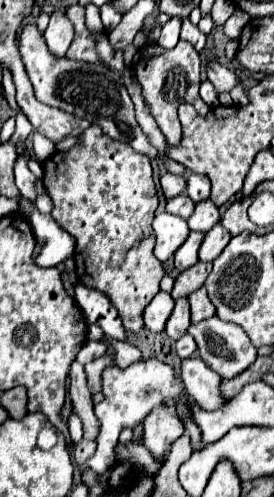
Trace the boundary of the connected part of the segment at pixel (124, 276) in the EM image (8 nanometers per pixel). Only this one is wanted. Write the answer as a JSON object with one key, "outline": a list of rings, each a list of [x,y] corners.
{"outline":[[[91,125],[81,135],[81,145],[73,147],[67,153],[55,153],[43,163],[43,185],[53,201],[51,217],[75,237],[75,263],[77,277],[83,285],[93,287],[109,297],[115,305],[123,327],[127,333],[139,333],[143,323],[143,311],[149,301],[157,295],[159,283],[165,275],[163,263],[155,259],[155,233],[151,227],[155,209],[157,209],[157,189],[151,177],[151,159],[143,153],[137,153],[131,145],[119,143],[95,125]]]}

